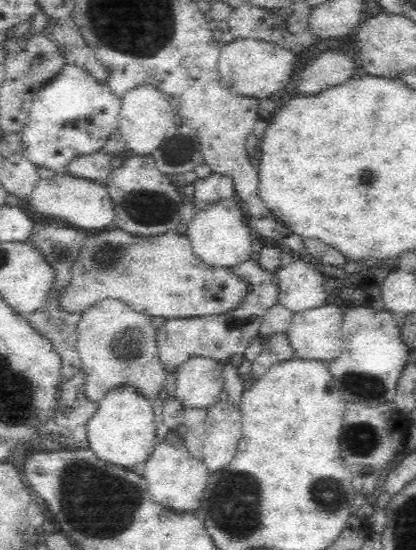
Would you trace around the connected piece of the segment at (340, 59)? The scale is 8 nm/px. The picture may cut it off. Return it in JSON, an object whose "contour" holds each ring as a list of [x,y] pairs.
{"contour":[[[328,49],[306,62],[305,68],[295,73],[294,82],[301,93],[318,93],[357,74],[355,60],[348,51]]]}

